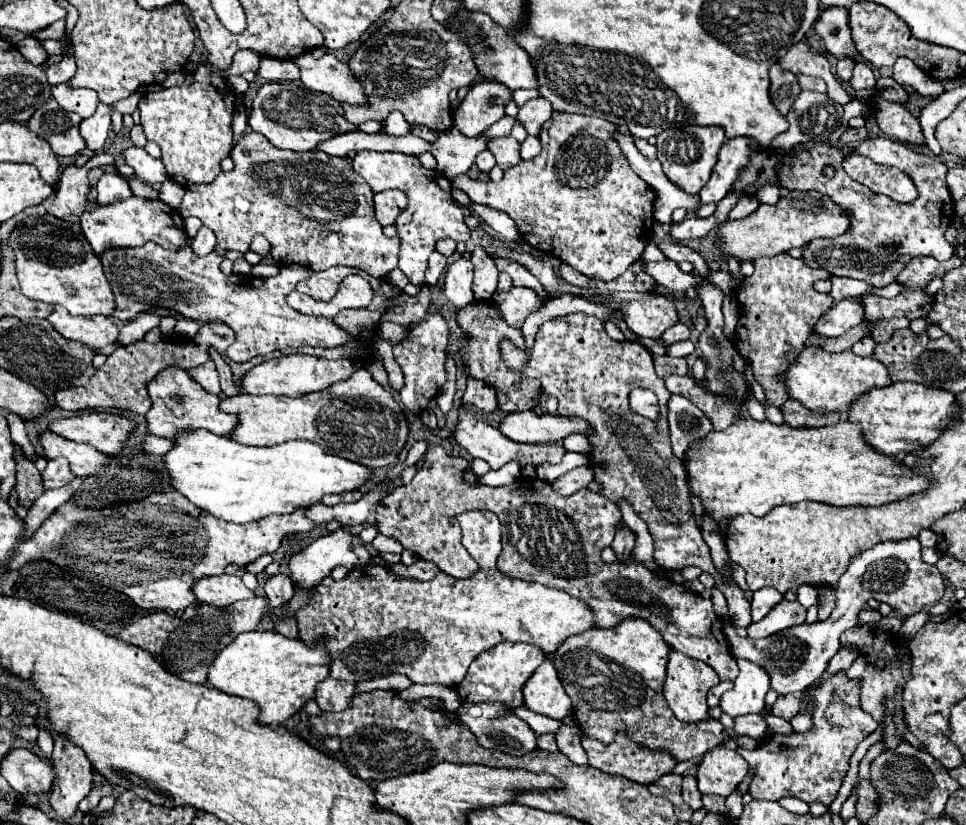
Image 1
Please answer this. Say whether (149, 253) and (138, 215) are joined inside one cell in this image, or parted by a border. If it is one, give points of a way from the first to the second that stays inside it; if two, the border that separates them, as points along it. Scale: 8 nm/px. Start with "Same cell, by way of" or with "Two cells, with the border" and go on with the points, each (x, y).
Two cells, with the border (100, 258), (104, 252), (107, 252), (107, 249), (142, 247), (148, 242), (155, 242), (163, 247), (163, 249), (177, 250), (186, 242), (187, 237)

